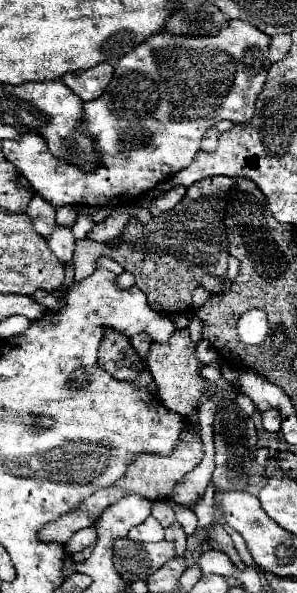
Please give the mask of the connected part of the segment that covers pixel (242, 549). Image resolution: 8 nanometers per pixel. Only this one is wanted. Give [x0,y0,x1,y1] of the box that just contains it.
[225,524,255,566]

